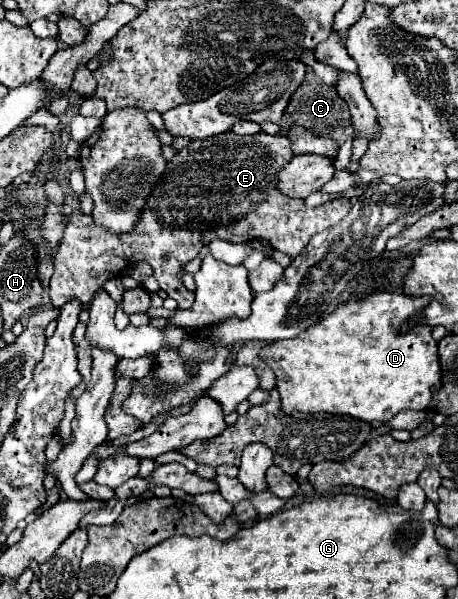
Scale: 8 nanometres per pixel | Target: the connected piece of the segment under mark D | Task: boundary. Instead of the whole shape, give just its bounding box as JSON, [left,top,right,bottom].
[259,291,441,423]

